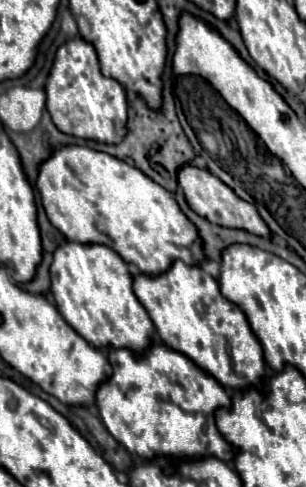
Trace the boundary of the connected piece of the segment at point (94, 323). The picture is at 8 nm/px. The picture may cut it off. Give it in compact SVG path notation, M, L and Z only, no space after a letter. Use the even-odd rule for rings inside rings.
M62 243L52 257L50 283L58 311L90 345L98 349L126 347L140 355L152 343L154 325L132 291L128 263L114 249L102 243Z

